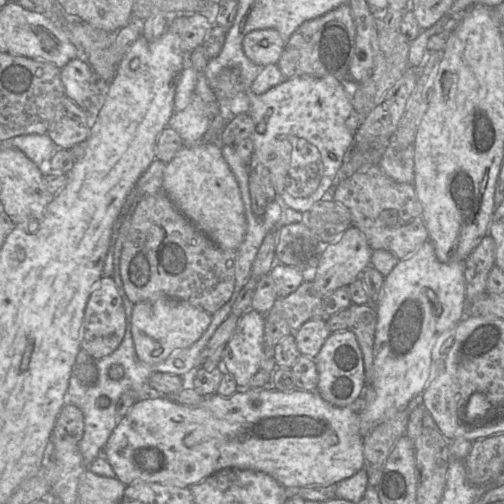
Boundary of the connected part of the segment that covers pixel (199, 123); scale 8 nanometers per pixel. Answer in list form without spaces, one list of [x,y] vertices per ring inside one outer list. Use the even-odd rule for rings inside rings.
[[[194,94],[191,102],[183,111],[173,113],[167,127],[174,129],[180,135],[184,146],[196,146],[201,144],[201,139],[208,130],[210,121],[201,98]]]

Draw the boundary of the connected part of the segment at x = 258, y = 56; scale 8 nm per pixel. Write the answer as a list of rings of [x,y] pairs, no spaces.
[[[275,29],[253,30],[245,35],[242,46],[245,55],[255,64],[278,64],[286,42]]]

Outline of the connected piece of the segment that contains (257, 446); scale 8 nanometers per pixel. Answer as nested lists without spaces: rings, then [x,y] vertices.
[[[272,386],[238,390],[230,397],[213,394],[204,397],[197,406],[184,406],[171,401],[167,396],[160,395],[156,398],[139,399],[132,405],[130,410],[118,419],[117,426],[112,431],[103,451],[115,472],[115,476],[125,486],[135,482],[153,482],[178,487],[190,487],[197,484],[212,474],[225,468],[238,468],[264,472],[272,476],[282,486],[297,487],[307,485],[329,486],[337,484],[364,468],[364,441],[360,434],[359,415],[351,407],[337,407],[325,401],[317,391],[305,391],[294,389],[291,392],[281,392]]]

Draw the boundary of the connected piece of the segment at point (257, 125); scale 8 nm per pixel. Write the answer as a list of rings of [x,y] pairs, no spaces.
[[[297,76],[285,79],[260,95],[250,95],[248,113],[254,122],[253,153],[268,169],[277,197],[298,212],[308,212],[334,187],[334,178],[354,145],[354,135],[363,117],[353,108],[345,81],[333,77]]]

